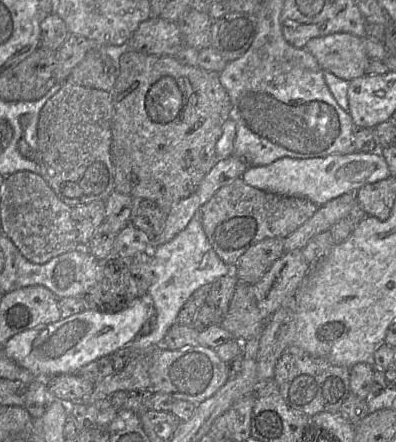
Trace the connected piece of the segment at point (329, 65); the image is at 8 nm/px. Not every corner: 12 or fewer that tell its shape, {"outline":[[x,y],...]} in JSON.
{"outline":[[312,38],[304,49],[324,71],[349,82],[370,62],[363,38]]}

